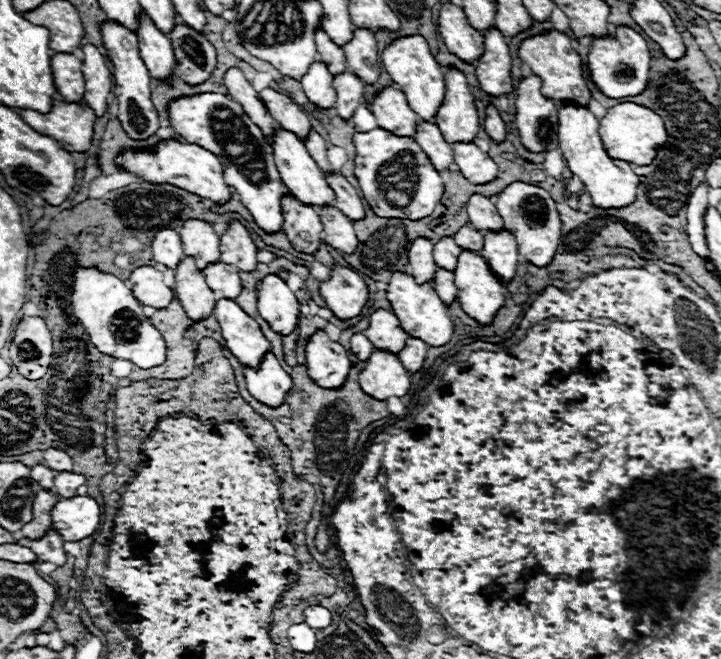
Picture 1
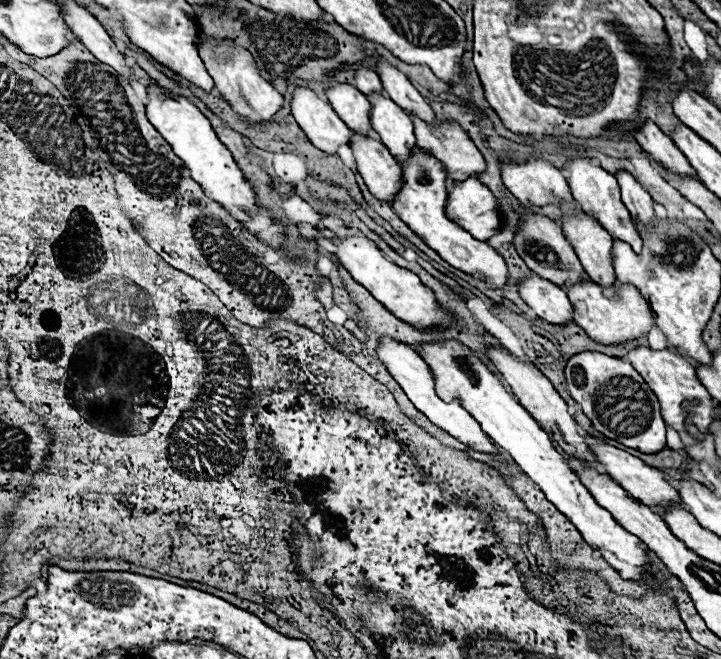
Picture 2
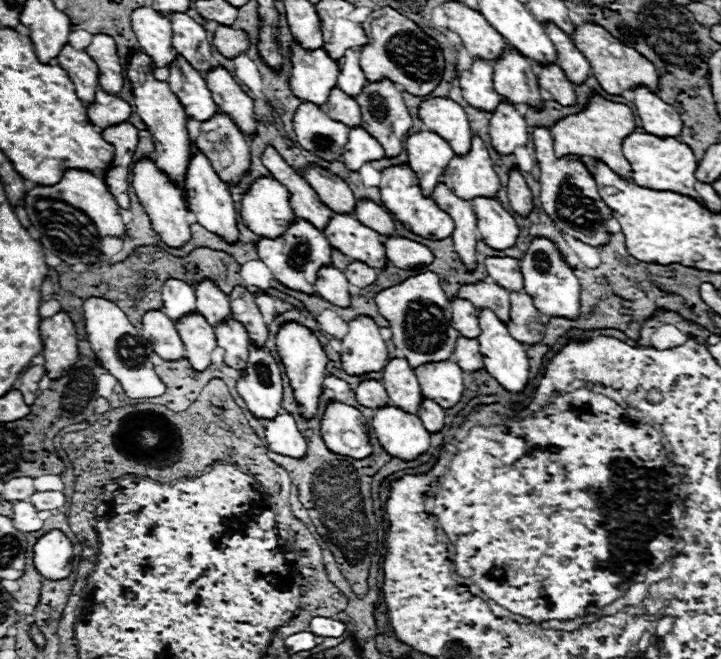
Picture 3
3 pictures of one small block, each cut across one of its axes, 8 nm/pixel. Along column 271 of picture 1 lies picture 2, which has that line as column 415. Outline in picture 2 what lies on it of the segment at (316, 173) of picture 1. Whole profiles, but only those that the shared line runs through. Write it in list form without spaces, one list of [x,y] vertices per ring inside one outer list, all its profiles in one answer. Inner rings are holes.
[[[374,92],[370,100],[370,124],[394,158],[406,160],[412,146],[416,146],[410,116],[394,104],[388,96]]]

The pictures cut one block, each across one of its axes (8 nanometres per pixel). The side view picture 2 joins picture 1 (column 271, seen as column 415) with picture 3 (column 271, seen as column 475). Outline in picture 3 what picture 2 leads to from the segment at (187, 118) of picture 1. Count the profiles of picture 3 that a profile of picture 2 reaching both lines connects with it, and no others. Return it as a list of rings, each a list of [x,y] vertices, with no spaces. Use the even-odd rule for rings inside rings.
[[[296,218],[288,232],[284,232],[278,238],[266,238],[262,236],[256,244],[258,248],[258,258],[270,268],[272,276],[282,282],[284,286],[292,290],[302,290],[314,294],[314,282],[316,282],[316,272],[322,264],[330,264],[330,244],[326,242],[324,234],[310,224],[308,220]]]

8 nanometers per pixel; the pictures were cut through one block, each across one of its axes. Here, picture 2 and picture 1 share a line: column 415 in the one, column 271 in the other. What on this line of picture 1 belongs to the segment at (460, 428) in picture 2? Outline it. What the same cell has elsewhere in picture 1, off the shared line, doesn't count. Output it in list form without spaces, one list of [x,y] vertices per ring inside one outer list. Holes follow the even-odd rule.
[[[272,352],[264,354],[256,370],[244,366],[244,378],[250,394],[268,406],[282,404],[286,392],[292,388],[290,374],[284,372],[280,360]]]

